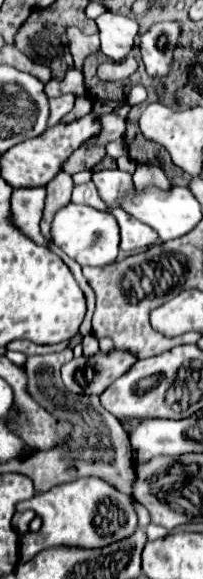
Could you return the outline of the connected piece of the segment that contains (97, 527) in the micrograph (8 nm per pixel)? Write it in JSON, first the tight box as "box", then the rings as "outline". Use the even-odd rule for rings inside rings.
{"box":[19,478,137,562],"outline":[[[79,478],[75,482],[67,482],[61,486],[53,486],[51,490],[43,492],[41,496],[33,496],[31,500],[23,502],[23,508],[35,510],[41,516],[43,526],[35,534],[23,534],[19,538],[19,560],[27,562],[37,552],[45,548],[105,548],[115,540],[123,540],[125,536],[137,530],[137,514],[131,506],[131,496],[119,494],[107,482],[97,478]],[[119,506],[119,518],[109,518],[109,508]],[[99,508],[107,508],[107,512],[99,512]]]}

